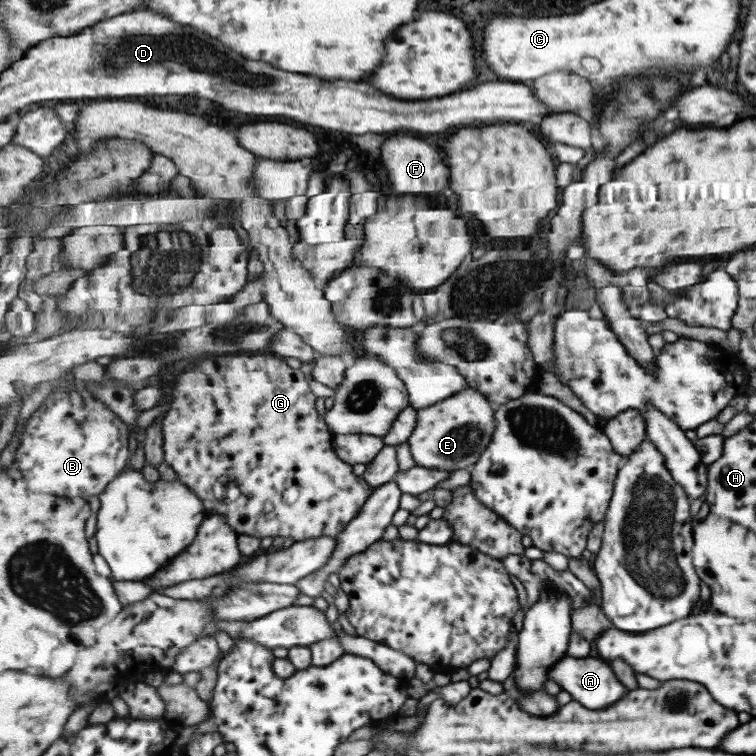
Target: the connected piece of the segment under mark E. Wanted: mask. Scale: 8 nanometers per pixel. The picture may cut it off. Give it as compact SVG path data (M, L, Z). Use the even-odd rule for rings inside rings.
M473 387L418 411L417 424L408 444L416 465L439 470L470 469L492 444L497 428L495 405Z

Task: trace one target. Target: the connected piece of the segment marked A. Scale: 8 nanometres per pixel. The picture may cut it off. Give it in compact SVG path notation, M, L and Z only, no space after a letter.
M568 655L553 668L549 679L557 682L562 690L567 690L574 700L579 700L589 710L605 710L620 702L629 692L621 679L613 674L613 668L597 658L577 659Z

